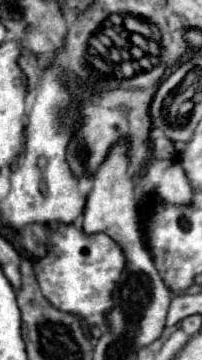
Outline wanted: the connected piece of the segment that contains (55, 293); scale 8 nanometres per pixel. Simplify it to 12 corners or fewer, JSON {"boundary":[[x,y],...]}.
{"boundary":[[52,227],[34,265],[44,297],[104,327],[124,253]]}

